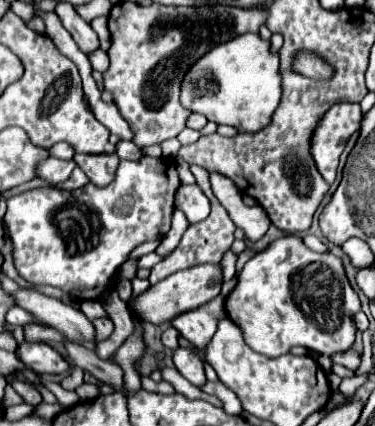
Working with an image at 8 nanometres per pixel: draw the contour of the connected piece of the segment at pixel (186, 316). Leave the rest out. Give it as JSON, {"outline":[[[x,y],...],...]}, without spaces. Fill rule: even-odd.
{"outline":[[[219,294],[219,296],[215,296],[215,300],[209,300],[207,304],[195,308],[195,310],[183,312],[171,324],[179,330],[179,334],[183,338],[187,338],[199,350],[203,350],[211,342],[217,322],[223,318],[223,302],[225,302],[225,298]]]}

